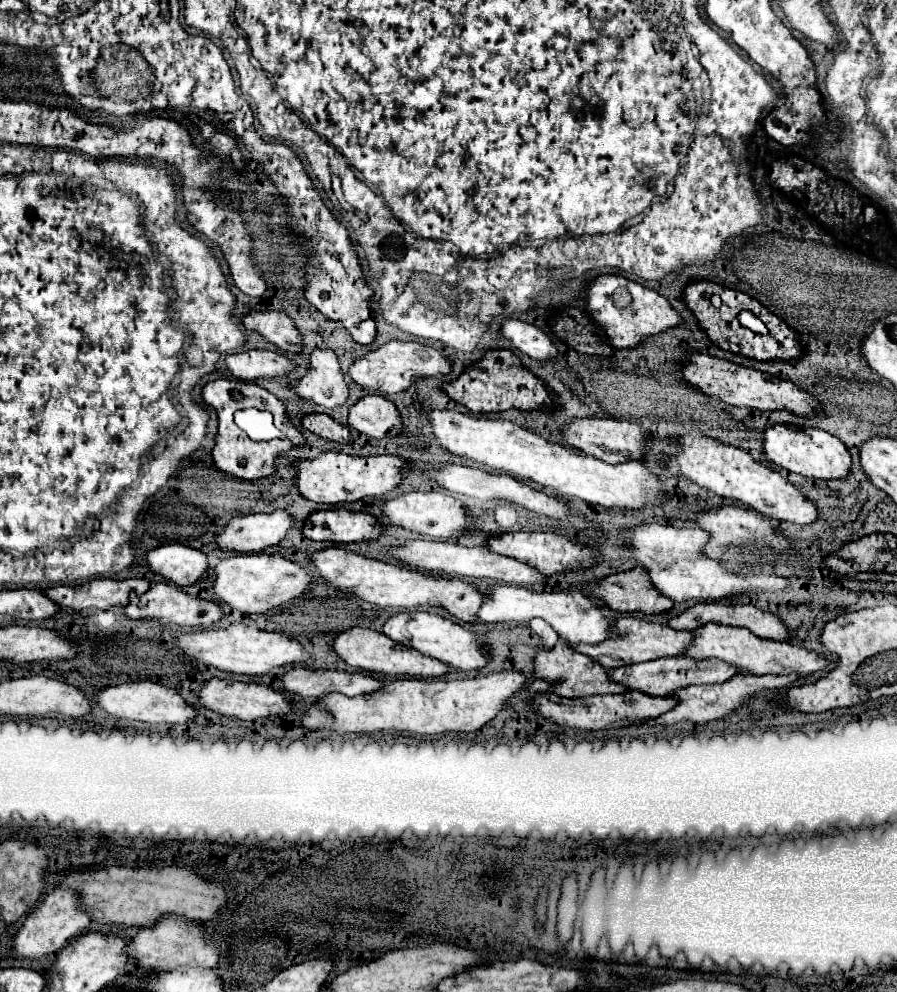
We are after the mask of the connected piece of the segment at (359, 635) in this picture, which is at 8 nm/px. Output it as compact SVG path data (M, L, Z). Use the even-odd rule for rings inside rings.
M353 627L345 633L339 633L333 645L333 651L343 657L351 667L357 671L365 671L371 675L419 675L419 677L441 677L449 673L449 667L433 657L425 657L423 653L417 653L415 649L409 649L405 645L399 645L385 637L381 631Z

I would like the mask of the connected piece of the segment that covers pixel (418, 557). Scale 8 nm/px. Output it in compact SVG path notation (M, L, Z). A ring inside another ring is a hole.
M411 541L405 547L391 547L387 549L389 555L393 555L395 559L401 559L403 563L411 565L411 567L419 567L419 569L429 569L429 571L445 571L445 573L453 573L453 575L463 575L463 577L475 577L475 579L495 579L495 581L505 581L505 583L513 583L513 585L521 585L521 587L529 587L529 585L543 585L545 583L545 575L539 573L537 569L533 569L531 565L523 565L521 561L515 561L511 557L493 553L485 547L461 547L455 543L435 543L435 541Z

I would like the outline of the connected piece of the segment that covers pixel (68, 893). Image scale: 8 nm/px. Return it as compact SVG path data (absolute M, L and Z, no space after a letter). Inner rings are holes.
M55 889L53 893L49 893L23 921L19 933L15 935L13 941L13 949L17 955L21 955L23 959L39 959L43 955L49 953L57 953L71 937L79 935L81 931L85 931L89 927L89 917L77 907L79 897L77 893L73 893L71 889Z

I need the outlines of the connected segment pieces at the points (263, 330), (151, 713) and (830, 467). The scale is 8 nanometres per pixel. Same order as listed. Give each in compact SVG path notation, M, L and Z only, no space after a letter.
M251 311L243 317L243 325L249 331L261 333L269 343L287 353L301 353L303 339L297 325L281 311Z
M135 681L135 683L125 683L117 687L107 687L101 689L97 695L97 703L111 715L123 717L123 719L133 719L133 721L145 721L145 723L175 723L183 725L195 717L195 707L185 703L183 697L175 689L167 689L159 683L151 681Z
M775 425L765 431L765 441L763 449L767 455L767 461L799 473L803 477L813 477L813 479L841 479L849 475L849 469L853 467L851 455L847 447L833 435L821 431L821 429L803 429L799 431L797 427L789 425Z

